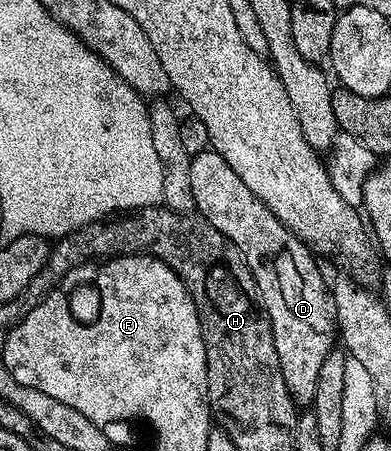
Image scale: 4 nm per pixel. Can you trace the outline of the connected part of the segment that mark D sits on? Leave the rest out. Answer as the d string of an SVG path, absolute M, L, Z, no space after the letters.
M207 148L191 157L190 175L194 210L206 218L212 228L224 232L224 236L228 236L228 240L236 244L236 248L245 258L246 267L254 278L260 305L272 324L272 336L276 344L276 356L280 356L280 372L284 372L284 384L288 384L288 392L295 404L302 408L309 407L316 396L316 380L320 377L324 356L335 349L338 334L334 295L314 263L315 255L305 242L300 241L287 226L280 224L276 216L272 216L270 209L257 196L248 192L244 180L240 180L240 176L236 176L236 172L228 168L228 160L220 157L214 149Z

